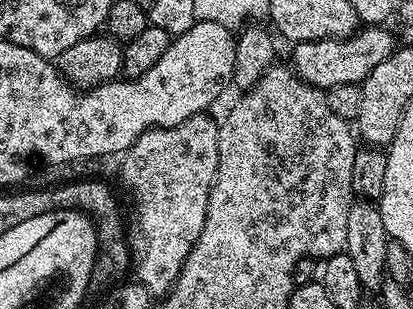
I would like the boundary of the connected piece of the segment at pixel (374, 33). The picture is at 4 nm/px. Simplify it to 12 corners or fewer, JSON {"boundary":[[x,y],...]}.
{"boundary":[[383,25],[347,39],[294,44],[290,66],[309,85],[362,84],[397,39]]}

